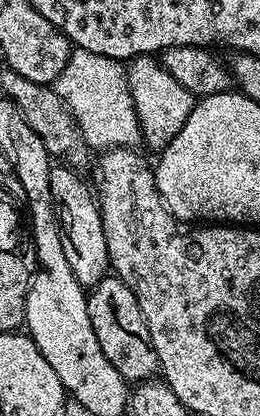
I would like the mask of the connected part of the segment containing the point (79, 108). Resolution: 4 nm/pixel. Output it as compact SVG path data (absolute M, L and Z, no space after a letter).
M80 49L70 50L69 60L59 73L55 90L73 115L81 138L90 148L136 148L142 142L141 122L129 88L129 72L122 60Z

